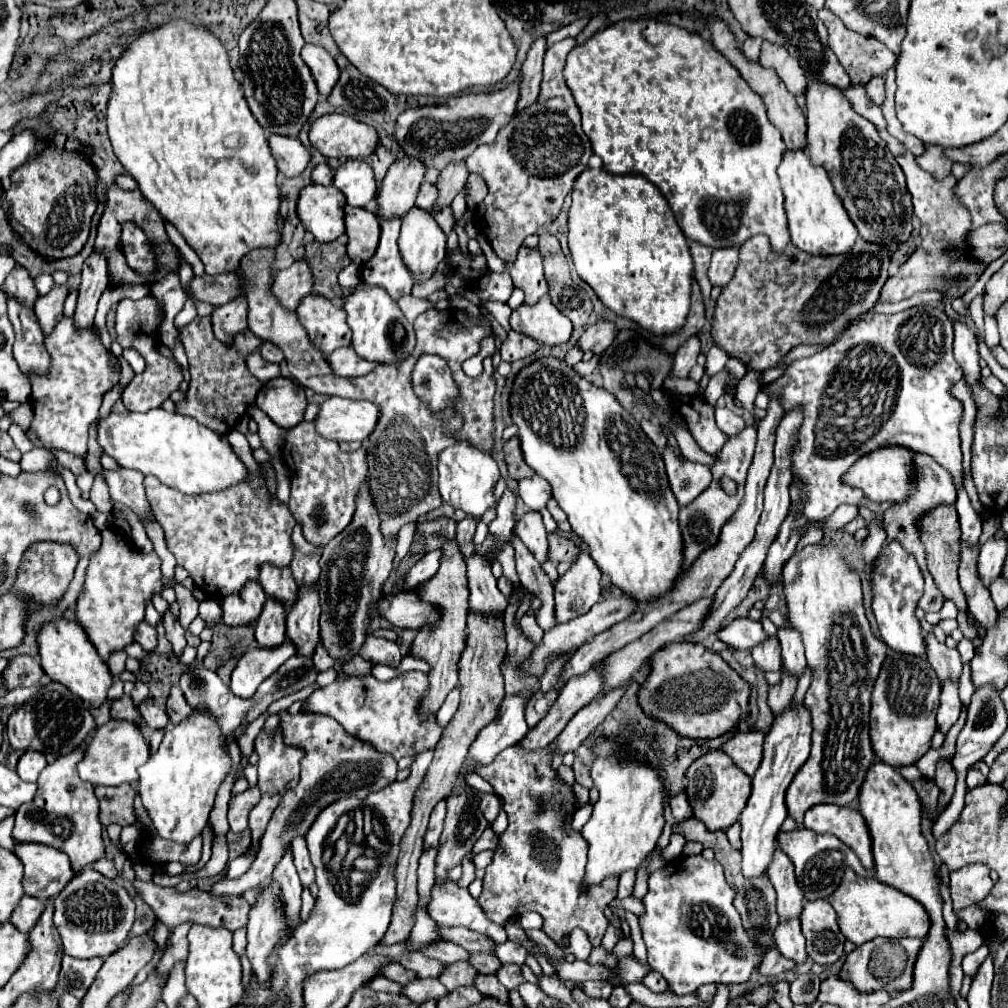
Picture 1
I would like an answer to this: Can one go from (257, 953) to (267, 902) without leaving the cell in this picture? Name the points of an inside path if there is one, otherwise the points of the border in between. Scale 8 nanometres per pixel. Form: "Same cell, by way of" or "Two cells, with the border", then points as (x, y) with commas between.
Same cell, by way of (260, 950)

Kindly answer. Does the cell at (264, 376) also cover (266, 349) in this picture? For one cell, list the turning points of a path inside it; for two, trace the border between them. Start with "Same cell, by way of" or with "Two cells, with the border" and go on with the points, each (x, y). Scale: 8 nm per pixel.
Two cells, with the border (260, 351), (260, 355), (262, 356), (262, 359), (264, 361), (267, 361), (268, 363), (279, 364)

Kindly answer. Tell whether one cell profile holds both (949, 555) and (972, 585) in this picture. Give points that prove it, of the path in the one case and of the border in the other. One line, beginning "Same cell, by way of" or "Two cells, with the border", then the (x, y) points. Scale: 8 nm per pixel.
Two cells, with the border (962, 539), (959, 540), (960, 564), (958, 569), (958, 577), (961, 588), (963, 589), (963, 594), (966, 598), (968, 613)

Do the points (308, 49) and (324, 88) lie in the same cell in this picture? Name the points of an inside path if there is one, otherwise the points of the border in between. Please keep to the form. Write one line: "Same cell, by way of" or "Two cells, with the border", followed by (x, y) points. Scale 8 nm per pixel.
Same cell, by way of (323, 69)

